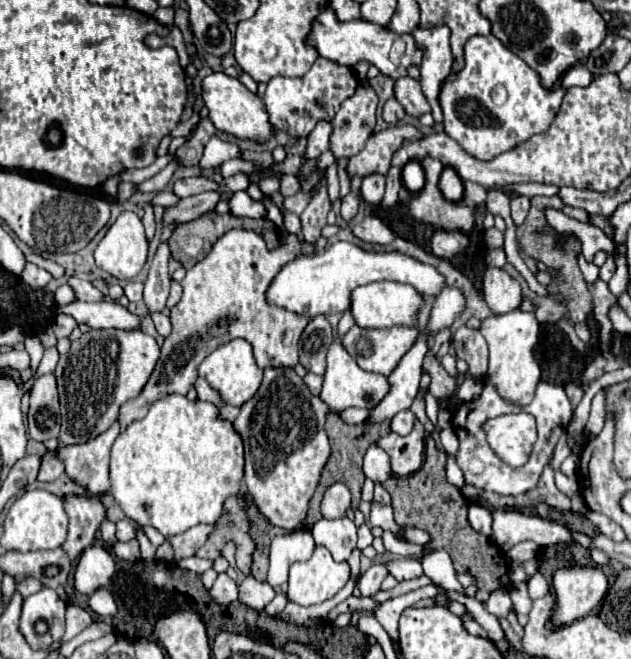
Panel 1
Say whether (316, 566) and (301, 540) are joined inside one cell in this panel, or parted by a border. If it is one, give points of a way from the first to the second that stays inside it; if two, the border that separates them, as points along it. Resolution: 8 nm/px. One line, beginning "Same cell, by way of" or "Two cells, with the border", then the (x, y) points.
Two cells, with the border (286, 584), (287, 577), (290, 572), (290, 566), (295, 561), (301, 562), (309, 560), (312, 557), (313, 551), (315, 550), (315, 545)

